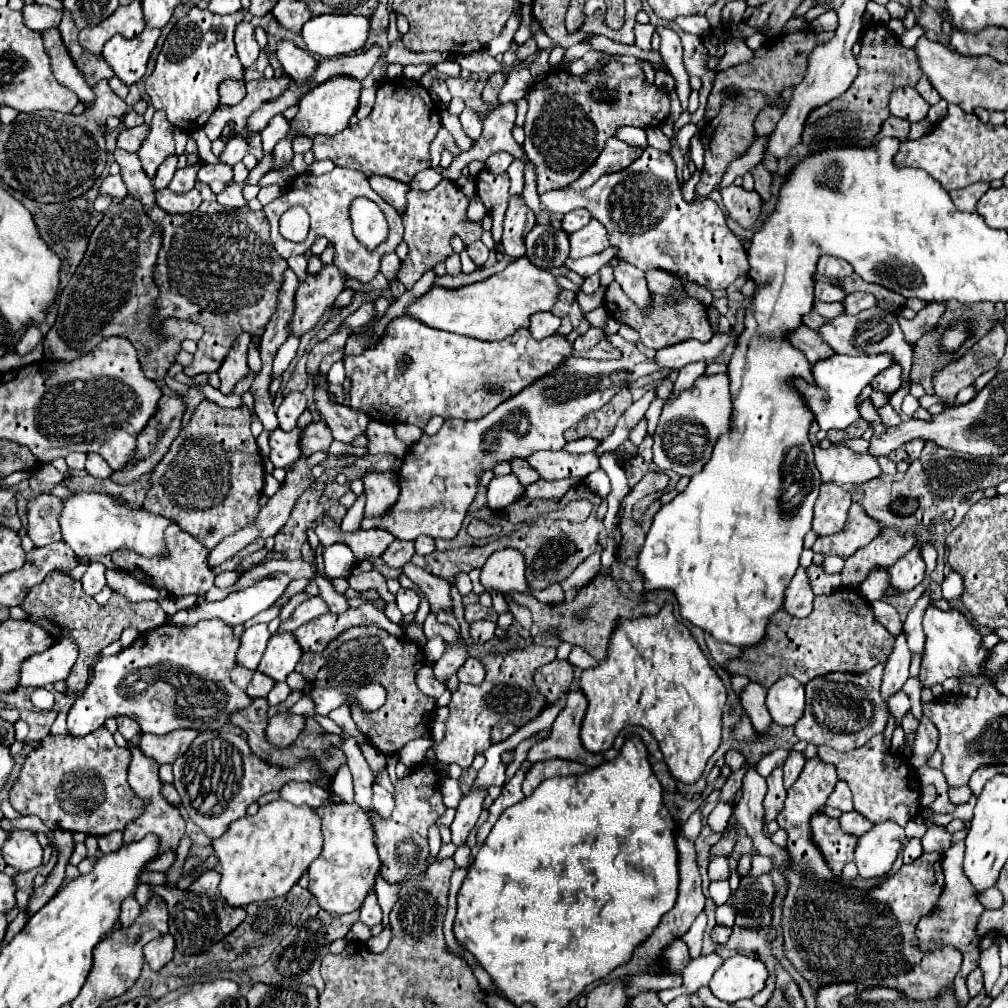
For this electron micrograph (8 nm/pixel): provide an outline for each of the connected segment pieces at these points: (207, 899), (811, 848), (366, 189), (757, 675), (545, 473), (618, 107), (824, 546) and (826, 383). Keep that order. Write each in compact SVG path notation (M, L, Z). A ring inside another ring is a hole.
M207 870L187 890L167 890L163 886L155 886L155 894L161 896L169 906L169 932L173 934L181 954L199 954L209 950L245 920L245 908L233 908L225 902L225 898L219 896L219 878L221 874L217 870Z
M811 758L805 762L801 776L787 790L787 800L783 812L777 816L781 828L787 830L787 852L791 856L791 870L785 874L791 882L789 894L783 906L783 938L785 938L785 954L793 962L793 966L811 982L811 986L821 988L829 982L855 982L859 988L871 986L889 986L901 990L911 1000L933 1000L947 986L953 984L963 956L955 948L941 948L933 952L921 952L917 948L915 926L921 916L929 914L937 904L943 892L943 870L941 870L941 854L923 852L915 862L901 866L893 876L889 876L883 884L875 886L869 892L853 890L835 880L831 870L827 868L821 852L811 840L809 818L815 812L821 812L827 798L835 790L837 772L833 764L825 764L821 758Z
M335 168L333 172L329 174L323 174L323 176L313 176L309 172L305 174L299 174L295 176L295 180L291 182L289 190L285 190L285 194L273 202L269 202L267 206L263 206L263 212L271 224L271 240L275 244L275 250L279 252L281 258L289 258L289 256L297 256L297 254L305 254L311 244L315 242L315 238L319 236L325 236L329 242L335 244L335 264L339 266L339 270L347 276L347 278L357 278L361 280L363 284L367 284L379 270L379 260L385 252L391 252L399 246L399 242L403 240L403 224L401 224L401 216L397 214L397 210L383 202L369 186L367 182L367 176L363 176L363 172L357 172L357 170L351 170L351 168ZM359 196L365 196L369 200L373 200L381 212L385 214L387 218L387 224L389 224L389 236L385 242L381 242L375 250L367 250L355 236L353 236L353 226L351 226L351 214L349 214L349 206L355 198ZM293 206L303 206L309 216L311 216L311 228L309 228L309 234L303 242L291 242L287 238L281 236L279 232L279 218L285 210L293 208Z
M839 588L831 594L815 596L813 612L807 618L795 618L785 610L779 610L769 622L765 640L743 650L741 658L727 664L727 672L747 674L749 680L759 682L765 688L773 686L775 680L785 674L807 684L829 672L867 672L875 664L887 662L893 642L895 636L877 622L871 604L855 588Z
M533 452L527 458L529 466L539 472L545 480L559 480L567 476L585 478L587 474L599 470L599 456L591 454L571 454L571 452Z
M611 62L605 68L585 74L585 76L573 76L565 70L553 70L549 74L545 74L543 80L539 80L527 92L525 100L527 100L529 110L527 110L527 120L523 126L525 128L523 150L529 156L529 160L533 160L537 164L539 194L543 194L547 190L555 190L555 188L565 188L575 178L579 178L581 172L585 172L597 160L607 138L611 138L617 128L621 128L621 126L639 126L639 128L659 126L661 122L667 120L669 110L671 110L669 92L663 88L657 88L655 84L647 84L645 72L641 70L639 64L625 66L619 62ZM593 90L601 90L605 96L601 100L595 100L591 96Z
M853 504L845 522L845 528L833 536L821 536L813 544L813 552L851 556L855 550L869 544L875 536L881 534L881 522L865 516L859 504Z
M833 354L833 356L825 358L825 360L817 360L817 364L811 366L813 382L793 378L791 386L801 394L807 408L815 414L815 420L819 422L821 430L847 428L849 424L853 424L853 422L857 422L861 418L859 408L857 408L857 398L861 396L863 388L873 380L873 376L877 376L877 372L887 368L891 362L893 362L893 358L889 354L887 356L885 354L859 356L859 358ZM825 398L827 398L827 402L825 402Z

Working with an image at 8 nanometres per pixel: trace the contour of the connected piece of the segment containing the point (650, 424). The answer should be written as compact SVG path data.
M655 398L645 413L645 418L647 420L647 434L650 436L655 434L659 415L663 406L665 406L665 398Z

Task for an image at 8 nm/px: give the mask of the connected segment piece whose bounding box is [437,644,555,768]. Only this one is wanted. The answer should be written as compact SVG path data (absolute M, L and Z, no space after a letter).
M531 644L527 648L517 648L505 654L493 654L487 652L481 656L481 662L485 664L487 676L483 684L459 684L457 692L453 692L449 702L449 718L447 718L447 732L437 746L437 758L445 764L459 764L461 768L469 768L477 752L485 752L491 742L491 728L497 724L505 724L505 718L509 718L509 724L521 726L521 720L533 720L545 710L545 698L541 692L537 692L537 686L533 684L533 674L539 666L549 664L555 660L555 648Z

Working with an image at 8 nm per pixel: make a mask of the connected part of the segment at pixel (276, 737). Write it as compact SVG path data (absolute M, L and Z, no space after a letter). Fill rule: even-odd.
M279 714L269 718L267 730L265 730L265 738L273 748L289 748L295 738L301 734L305 726L303 716L293 716L293 714Z

